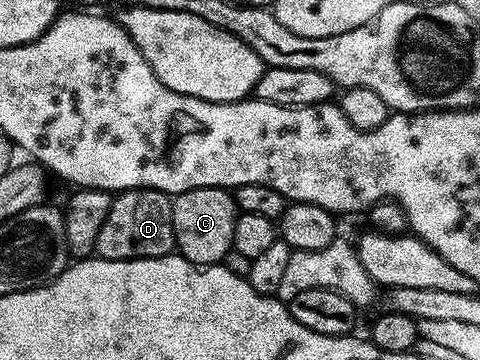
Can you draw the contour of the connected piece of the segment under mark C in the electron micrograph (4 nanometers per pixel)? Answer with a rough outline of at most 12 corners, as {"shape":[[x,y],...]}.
{"shape":[[221,186],[173,199],[177,253],[197,266],[231,253],[239,208]]}

